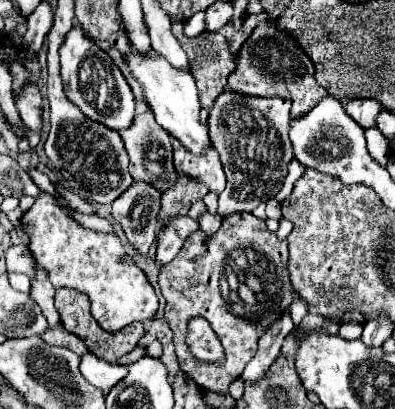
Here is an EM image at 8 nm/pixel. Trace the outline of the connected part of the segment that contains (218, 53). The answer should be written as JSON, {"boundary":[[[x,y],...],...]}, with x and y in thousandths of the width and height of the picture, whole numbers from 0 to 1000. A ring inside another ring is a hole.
{"boundary":[[[451,61],[451,100],[481,144],[481,169],[506,218],[511,262],[537,262],[547,237],[572,222],[572,193],[597,164],[572,95],[552,81],[471,90]]]}

